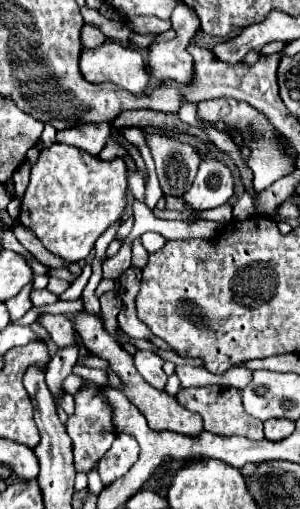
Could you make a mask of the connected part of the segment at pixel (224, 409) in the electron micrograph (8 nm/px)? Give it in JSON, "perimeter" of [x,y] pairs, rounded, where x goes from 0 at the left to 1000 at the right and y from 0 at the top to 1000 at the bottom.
{"perimeter":[[[670,758],[670,762],[610,762],[590,774],[590,786],[643,809],[663,809],[683,829],[683,845],[730,857],[823,857],[837,864],[877,864],[877,829],[823,817],[803,794],[803,770],[777,758]]]}

